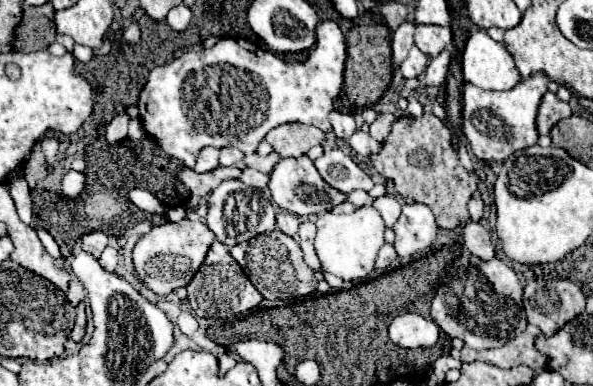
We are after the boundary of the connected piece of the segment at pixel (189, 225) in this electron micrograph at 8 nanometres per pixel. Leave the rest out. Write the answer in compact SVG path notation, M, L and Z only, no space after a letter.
M183 219L179 223L157 225L133 247L133 267L137 271L137 279L141 281L143 287L151 289L157 295L169 295L177 287L187 287L187 283L201 267L207 249L211 247L213 241L215 241L213 231L201 221Z

